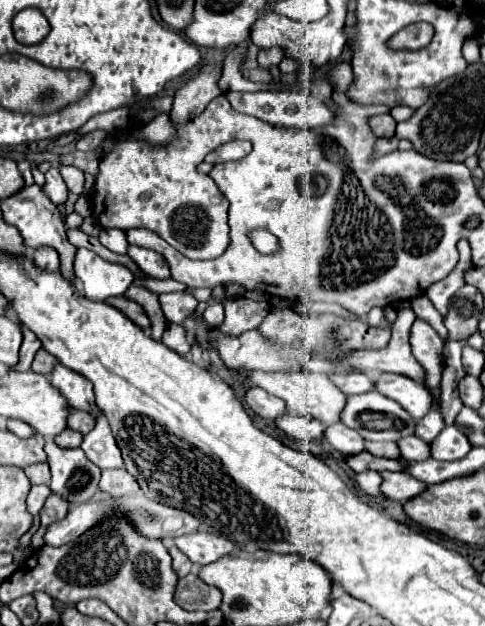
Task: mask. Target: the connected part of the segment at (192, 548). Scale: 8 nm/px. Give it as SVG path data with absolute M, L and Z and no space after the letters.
M191 533L191 537L181 535L175 537L175 545L181 553L185 553L195 565L209 565L225 555L231 555L235 551L235 543L229 541L223 535L215 533Z

